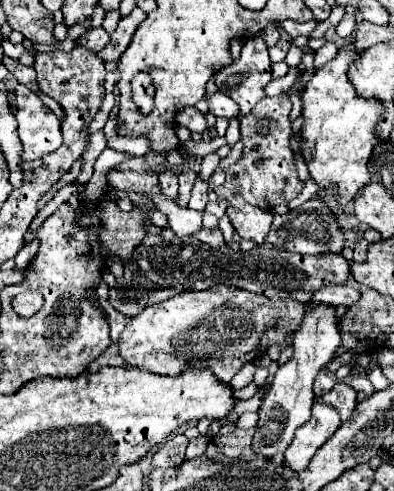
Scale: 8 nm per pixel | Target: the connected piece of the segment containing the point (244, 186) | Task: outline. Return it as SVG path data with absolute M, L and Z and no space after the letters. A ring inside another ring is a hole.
M277 95L263 97L255 105L253 113L243 115L241 119L241 141L245 145L243 155L237 163L227 167L225 183L213 189L221 199L239 193L251 205L271 211L275 205L285 205L303 191L305 183L297 175L297 165L291 151L289 113L291 113L289 97Z

